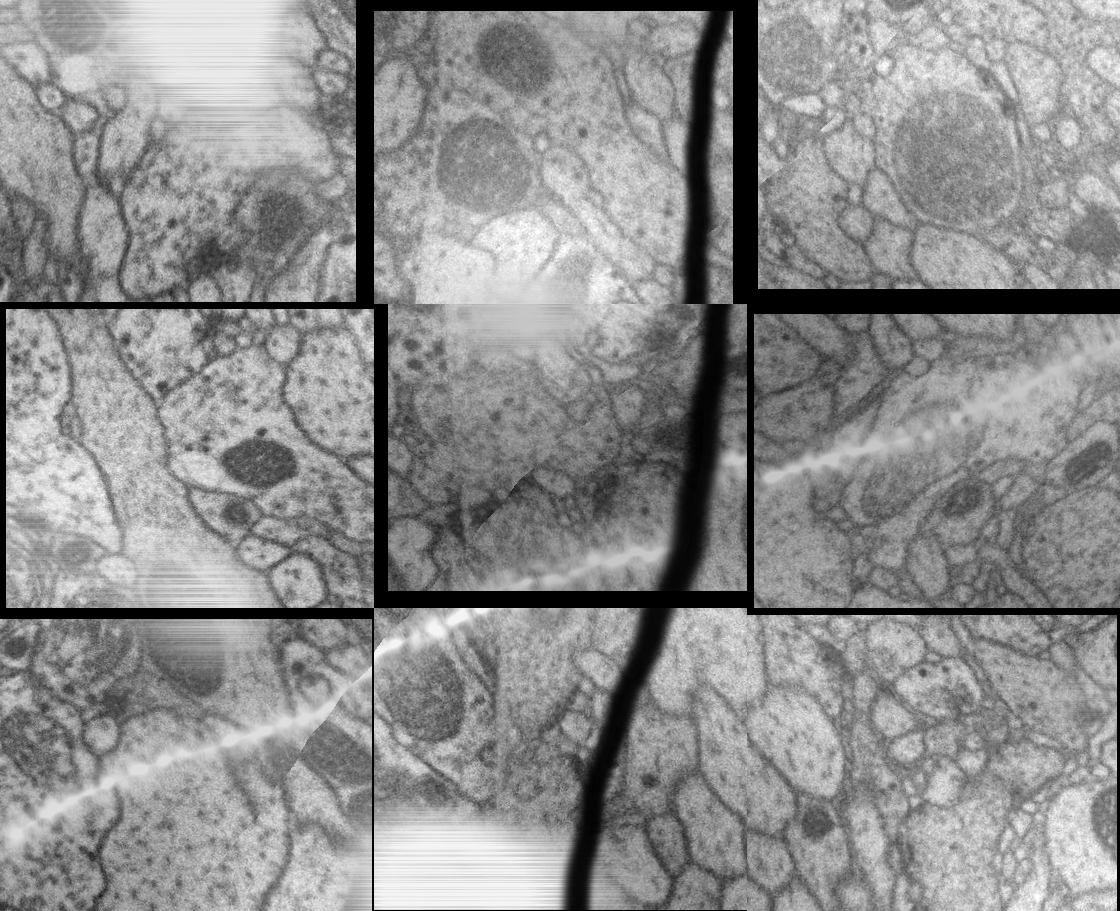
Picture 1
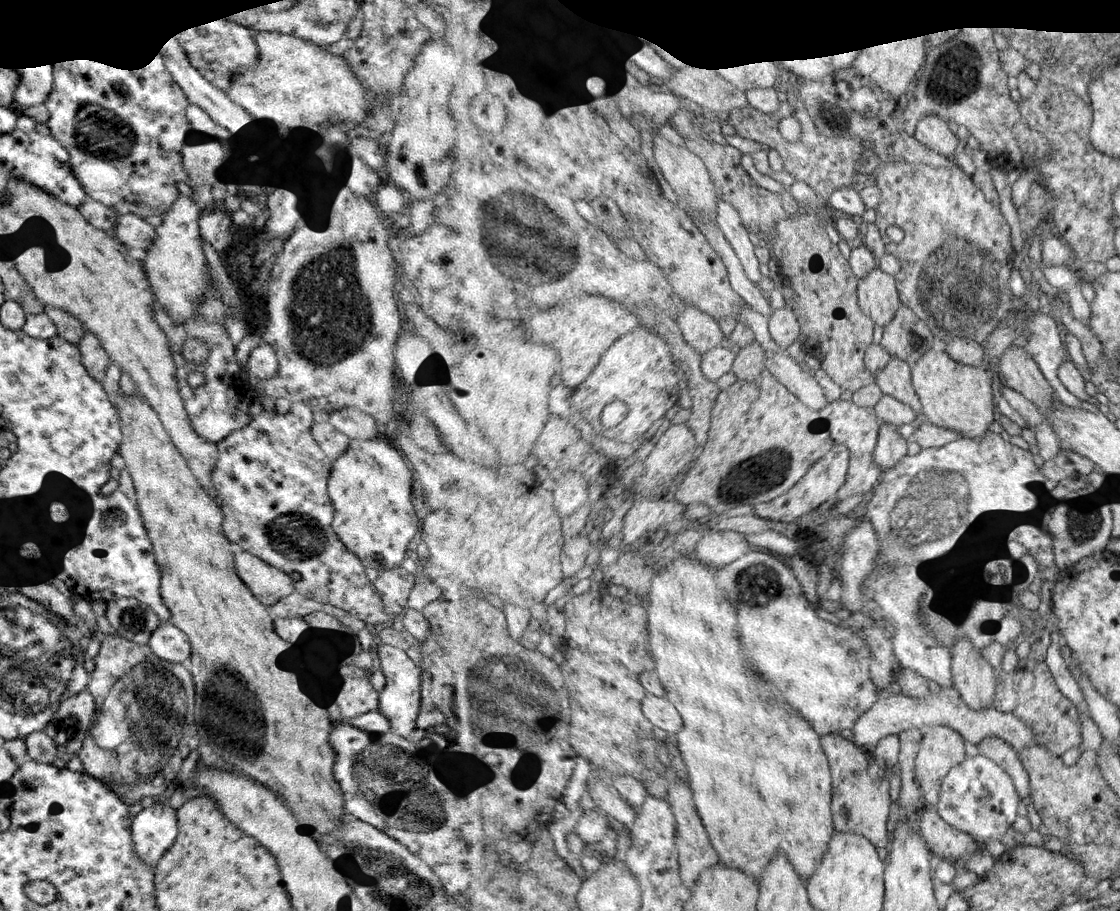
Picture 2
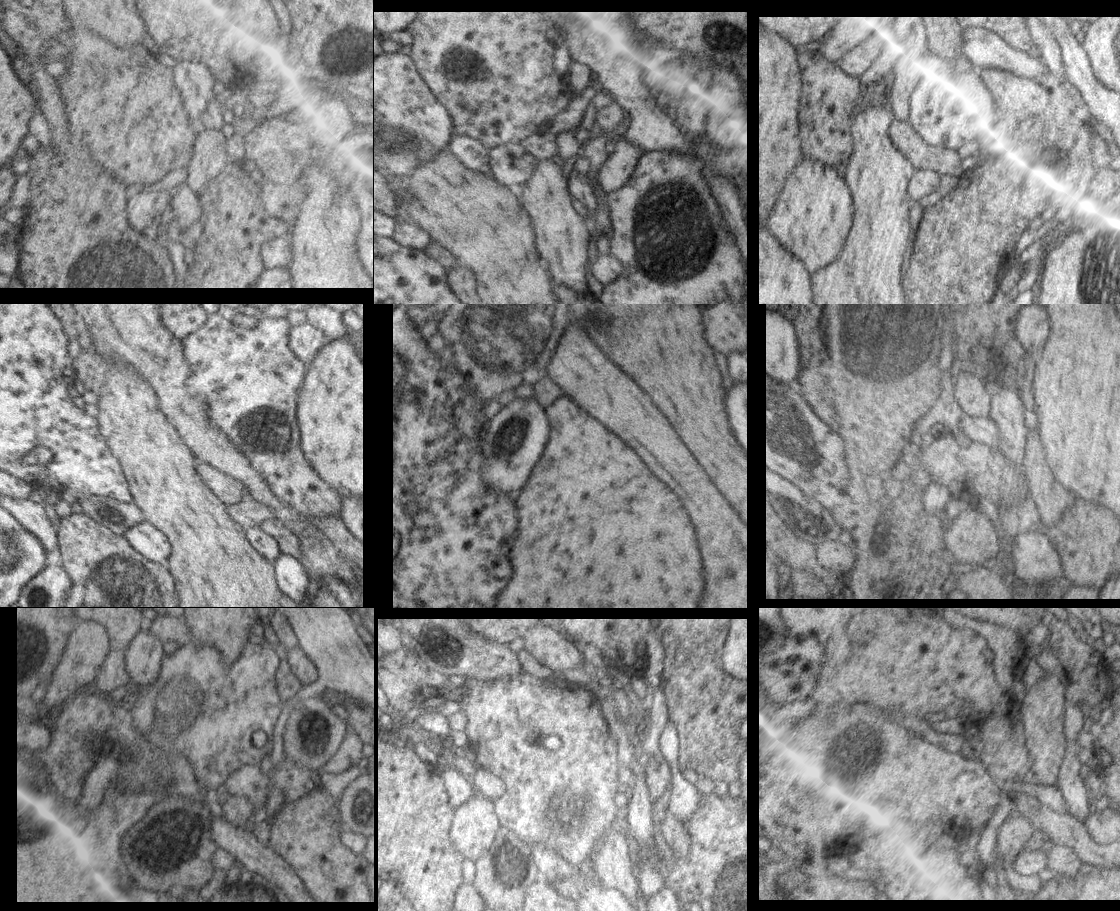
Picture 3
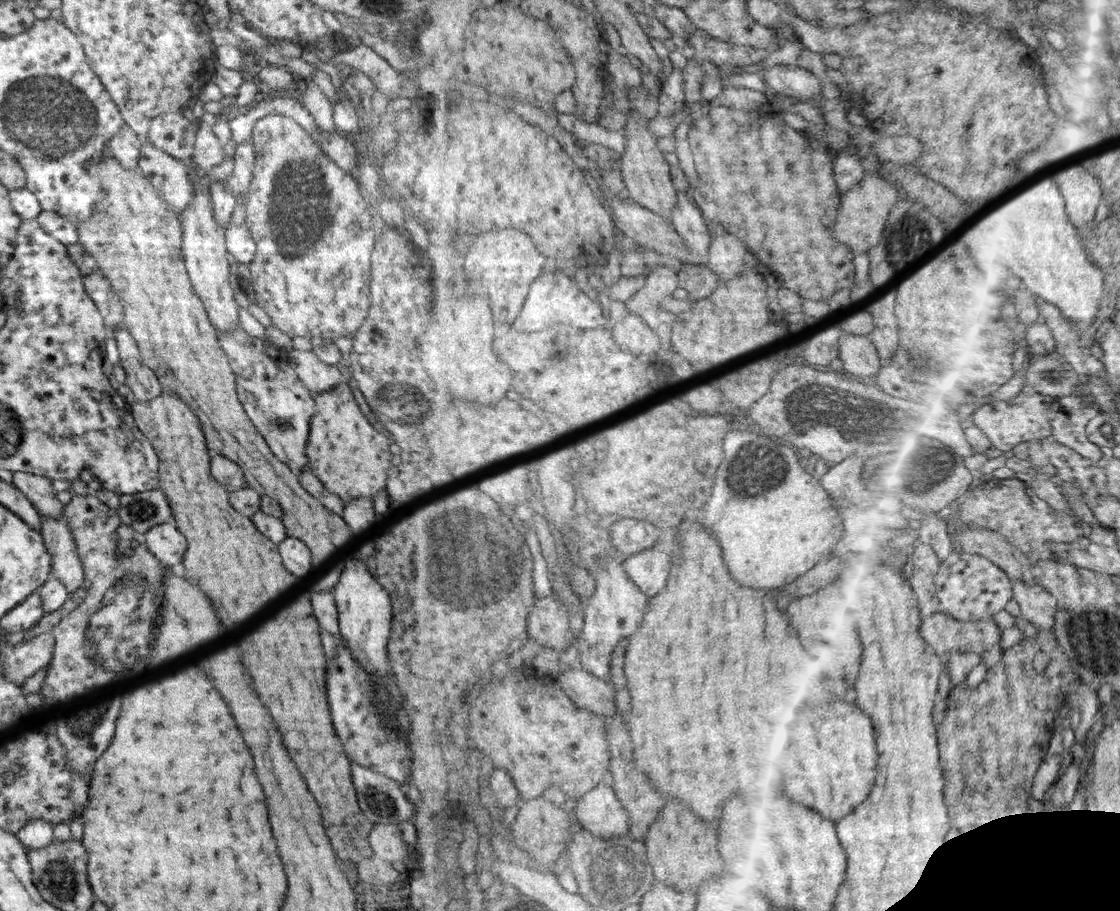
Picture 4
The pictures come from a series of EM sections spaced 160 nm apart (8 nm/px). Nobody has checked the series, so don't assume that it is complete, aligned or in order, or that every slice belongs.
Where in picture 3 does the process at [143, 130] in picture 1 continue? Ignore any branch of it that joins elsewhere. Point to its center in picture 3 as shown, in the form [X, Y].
[561, 234]

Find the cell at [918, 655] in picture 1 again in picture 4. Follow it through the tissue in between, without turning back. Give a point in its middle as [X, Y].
[926, 564]

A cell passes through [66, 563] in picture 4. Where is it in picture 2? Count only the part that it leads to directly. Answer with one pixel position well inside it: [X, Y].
[58, 605]

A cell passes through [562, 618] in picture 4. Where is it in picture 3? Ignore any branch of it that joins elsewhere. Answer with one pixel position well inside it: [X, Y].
[974, 400]

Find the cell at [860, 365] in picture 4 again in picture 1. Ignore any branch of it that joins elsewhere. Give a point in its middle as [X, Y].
[897, 350]

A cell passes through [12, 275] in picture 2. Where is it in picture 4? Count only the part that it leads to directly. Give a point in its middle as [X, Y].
[9, 172]

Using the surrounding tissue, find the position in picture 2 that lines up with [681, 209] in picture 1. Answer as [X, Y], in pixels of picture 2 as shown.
[729, 266]

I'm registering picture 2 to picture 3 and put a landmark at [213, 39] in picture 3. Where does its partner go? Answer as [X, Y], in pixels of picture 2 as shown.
[596, 469]

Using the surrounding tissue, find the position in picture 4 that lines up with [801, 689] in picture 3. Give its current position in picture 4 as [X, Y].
[417, 60]

